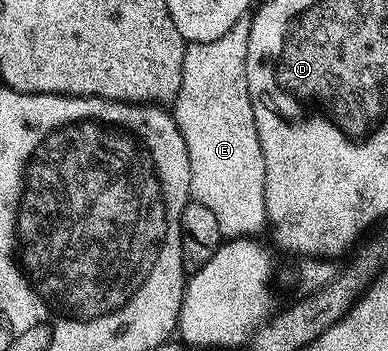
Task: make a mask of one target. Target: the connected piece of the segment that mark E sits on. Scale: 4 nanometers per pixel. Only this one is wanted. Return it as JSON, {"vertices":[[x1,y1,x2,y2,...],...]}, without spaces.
{"vertices":[[250,17,236,19,220,39,212,39,212,43,187,44,184,51,184,67,180,79,178,97,172,103,174,122,180,127,184,141,188,147,188,163,190,164,190,195,193,200,204,203,212,215,216,215,216,223,220,223,223,238,253,238,263,228,267,228,265,179,266,167,264,151,260,147,260,135,252,99,248,95,248,35,250,34]]}

